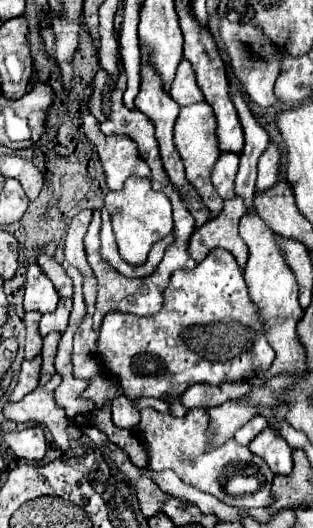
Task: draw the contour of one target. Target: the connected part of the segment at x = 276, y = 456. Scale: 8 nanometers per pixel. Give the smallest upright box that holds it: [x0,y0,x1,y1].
[249,426,293,474]

